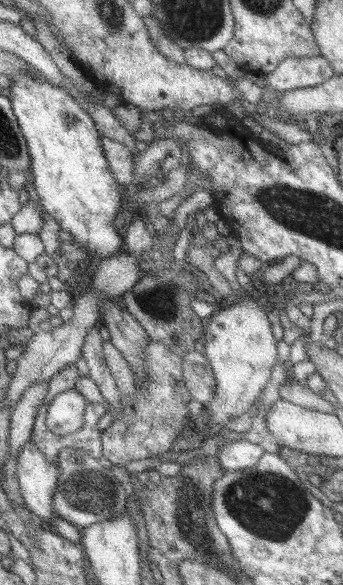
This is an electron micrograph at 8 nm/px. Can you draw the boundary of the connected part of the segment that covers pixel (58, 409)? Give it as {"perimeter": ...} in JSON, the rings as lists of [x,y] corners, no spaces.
{"perimeter":[[[74,388],[57,393],[46,410],[46,427],[56,435],[74,433],[83,422],[84,400]]]}

